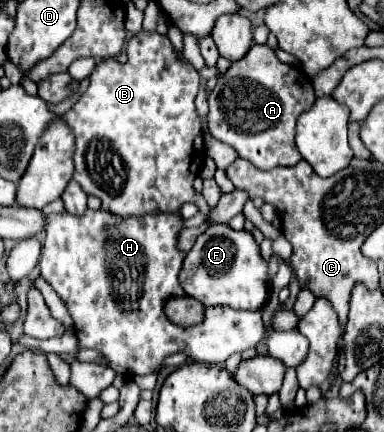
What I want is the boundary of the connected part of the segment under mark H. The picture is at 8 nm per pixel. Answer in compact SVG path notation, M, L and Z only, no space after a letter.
M85 210L85 214L81 216L73 216L69 212L61 212L61 214L47 214L45 216L45 244L43 244L43 250L41 250L41 276L51 284L51 288L59 294L59 298L65 302L71 318L73 318L73 324L75 324L75 332L77 332L77 338L79 338L79 344L81 344L81 350L83 348L93 348L93 350L99 350L107 360L109 360L109 366L117 372L117 374L123 374L127 378L133 378L135 374L151 374L151 372L159 372L163 360L175 352L183 352L187 354L191 360L195 362L203 362L203 364L223 364L231 354L237 354L237 352L243 352L247 348L257 348L257 344L261 340L265 340L267 336L267 328L263 324L262 311L242 311L242 310L229 310L229 308L205 308L205 322L203 324L197 324L193 328L179 328L179 326L173 326L173 322L169 322L169 318L165 316L165 302L169 300L169 268L171 266L183 266L183 260L185 260L185 252L181 252L177 248L177 236L183 228L183 218L179 214L145 214L143 218L121 218L109 210Z

